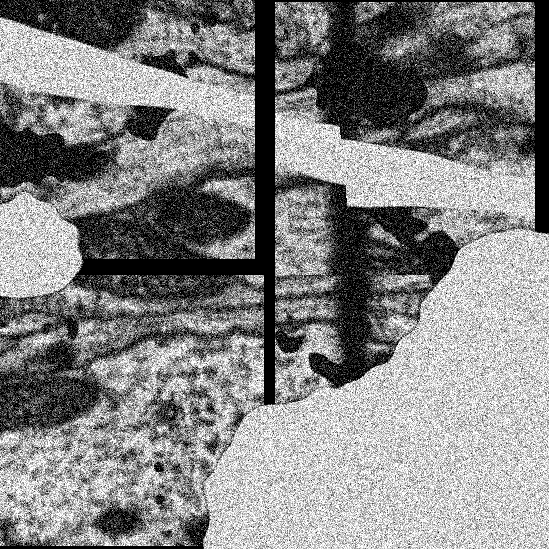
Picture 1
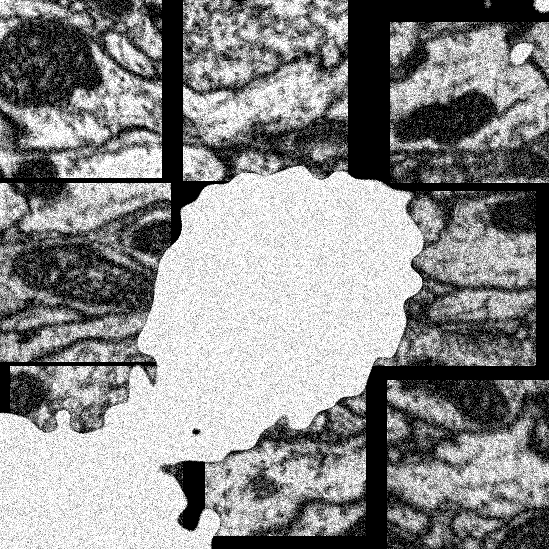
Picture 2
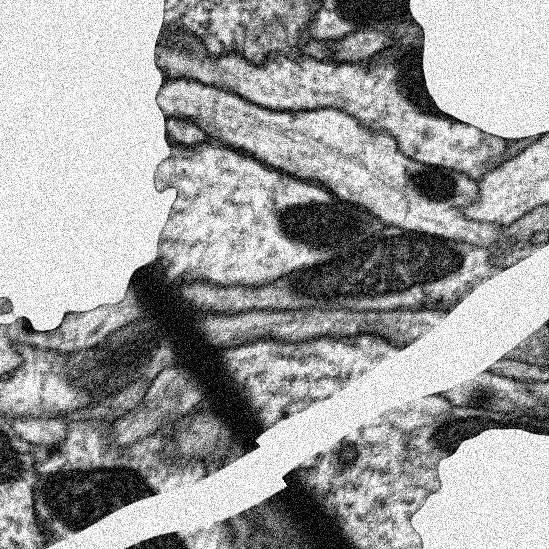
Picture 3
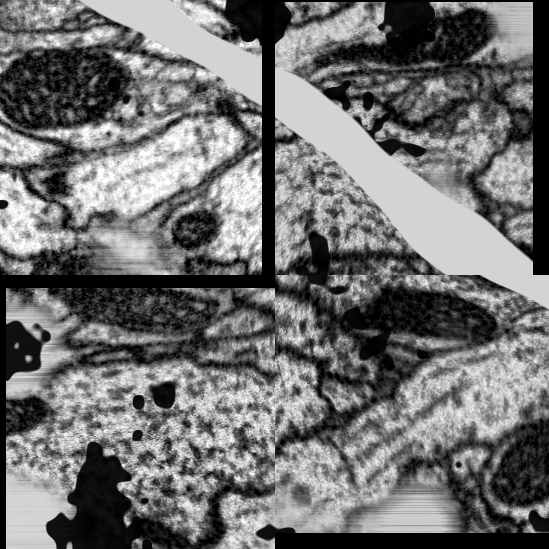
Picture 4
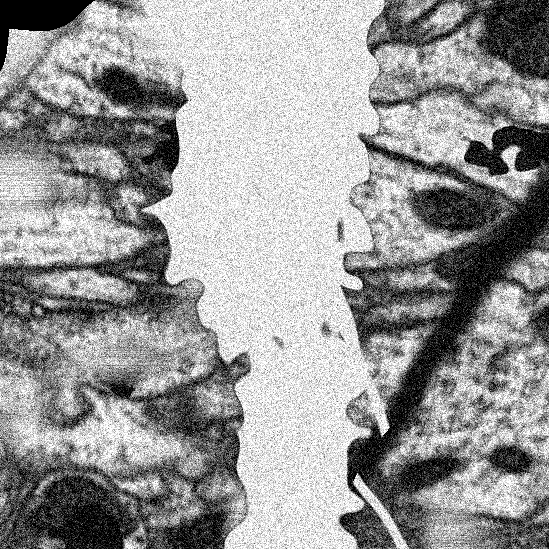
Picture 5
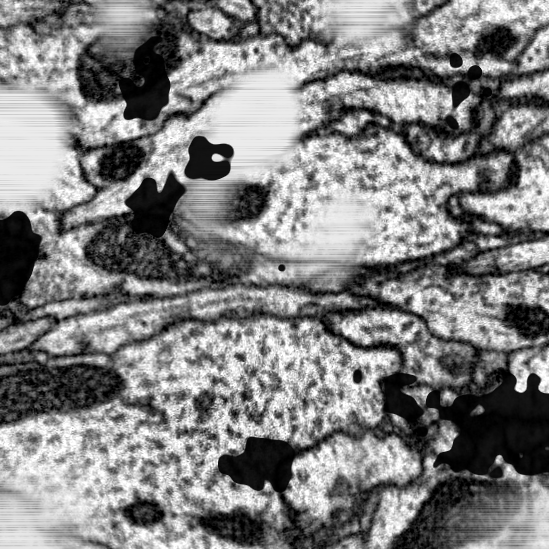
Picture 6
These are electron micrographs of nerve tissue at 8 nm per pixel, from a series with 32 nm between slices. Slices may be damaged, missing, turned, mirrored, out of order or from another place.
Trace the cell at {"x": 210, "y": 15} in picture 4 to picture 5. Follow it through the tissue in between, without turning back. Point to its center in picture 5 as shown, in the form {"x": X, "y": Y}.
{"x": 449, "y": 14}

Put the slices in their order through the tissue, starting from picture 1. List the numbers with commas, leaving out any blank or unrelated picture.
1, 3, 6, 5, 2, 4

